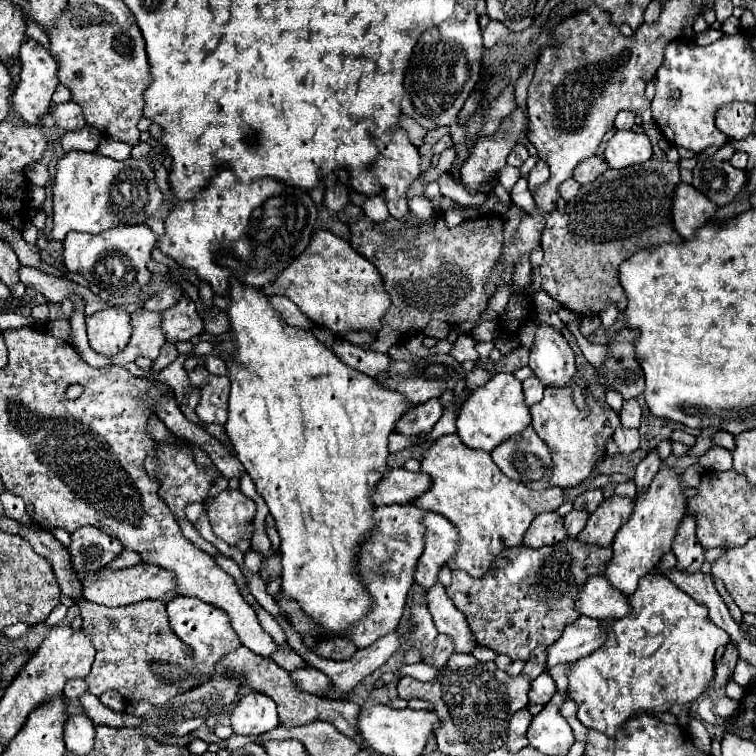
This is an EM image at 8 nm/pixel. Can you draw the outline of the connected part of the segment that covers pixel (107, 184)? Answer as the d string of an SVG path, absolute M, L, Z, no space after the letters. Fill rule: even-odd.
M68 152L56 166L56 178L52 188L52 200L54 200L54 226L52 226L52 238L56 242L64 242L66 234L76 232L88 232L88 234L102 234L108 228L116 226L134 226L144 224L154 210L162 204L162 192L156 186L154 172L148 166L146 160L128 158L124 162L106 158L98 152Z

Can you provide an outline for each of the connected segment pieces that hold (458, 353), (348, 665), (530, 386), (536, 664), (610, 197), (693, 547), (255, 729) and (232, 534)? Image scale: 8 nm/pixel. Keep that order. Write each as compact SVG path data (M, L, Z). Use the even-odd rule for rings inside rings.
M462 334L458 336L454 348L452 348L452 356L458 360L458 362L464 362L464 360L478 360L478 352L476 352L476 342L472 340L472 336L468 334Z
M282 624L282 630L284 630L284 634L286 634L286 638L288 638L288 642L290 642L290 646L310 664L310 666L314 666L314 668L318 668L318 670L322 670L326 676L330 676L330 680L332 680L332 692L330 692L330 696L340 696L340 694L348 694L362 678L366 678L368 674L372 674L376 668L380 668L394 652L398 652L400 650L400 646L402 646L402 634L398 632L398 630L394 630L394 632L390 632L390 634L386 634L386 636L382 636L378 642L374 642L370 648L366 648L366 650L358 650L352 658L348 658L348 660L342 660L342 662L336 662L336 660L328 660L328 658L320 658L320 656L316 656L312 650L308 650L304 644L302 644L302 640L300 640L300 634L290 626L290 624Z
M536 376L524 380L522 386L524 386L524 400L526 400L526 406L534 406L534 404L538 404L538 400L542 400L544 384L542 384Z
M538 646L538 648L534 648L534 652L530 654L530 660L526 662L522 674L528 676L530 680L534 680L534 678L540 676L544 670L546 670L546 648Z
M646 160L644 164L630 166L624 170L606 170L598 180L584 184L574 200L566 204L560 212L552 212L546 218L546 228L542 234L542 252L544 262L540 266L542 290L560 302L560 306L578 312L582 316L600 314L610 302L618 304L620 310L626 308L626 296L618 282L618 266L636 254L642 248L652 248L662 242L682 242L682 236L672 228L670 210L672 210L672 194L680 184L678 164L670 164L666 160Z
M686 514L678 526L678 534L672 542L672 552L678 558L676 568L684 572L698 572L704 562L704 548L696 540L696 524L694 516Z
M250 692L240 698L232 710L232 728L236 734L260 736L278 726L276 704L270 696L260 692Z
M240 490L220 492L206 508L212 530L228 544L236 544L246 536L246 524L254 520L256 504Z

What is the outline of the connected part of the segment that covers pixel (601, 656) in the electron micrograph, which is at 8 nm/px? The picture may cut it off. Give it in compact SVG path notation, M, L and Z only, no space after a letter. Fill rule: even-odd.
M652 570L646 576L642 576L636 592L628 596L632 612L622 618L606 618L600 620L600 628L606 636L606 642L590 656L584 656L582 660L570 664L568 680L568 696L576 702L578 712L576 718L586 726L600 732L606 732L608 736L614 736L618 728L630 718L636 710L654 710L654 712L666 712L672 704L688 704L696 700L714 678L714 652L718 646L724 646L730 642L730 636L722 628L718 628L714 622L710 622L706 606L698 604L692 596L676 588L666 576Z

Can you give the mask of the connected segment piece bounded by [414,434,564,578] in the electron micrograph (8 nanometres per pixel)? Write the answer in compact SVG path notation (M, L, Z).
M456 434L442 436L424 450L422 470L432 478L432 484L414 504L450 518L458 530L458 552L448 560L448 566L452 570L464 570L474 578L482 578L504 548L520 546L524 532L538 514L552 512L564 502L562 488L534 492L506 478L488 452L466 448Z

